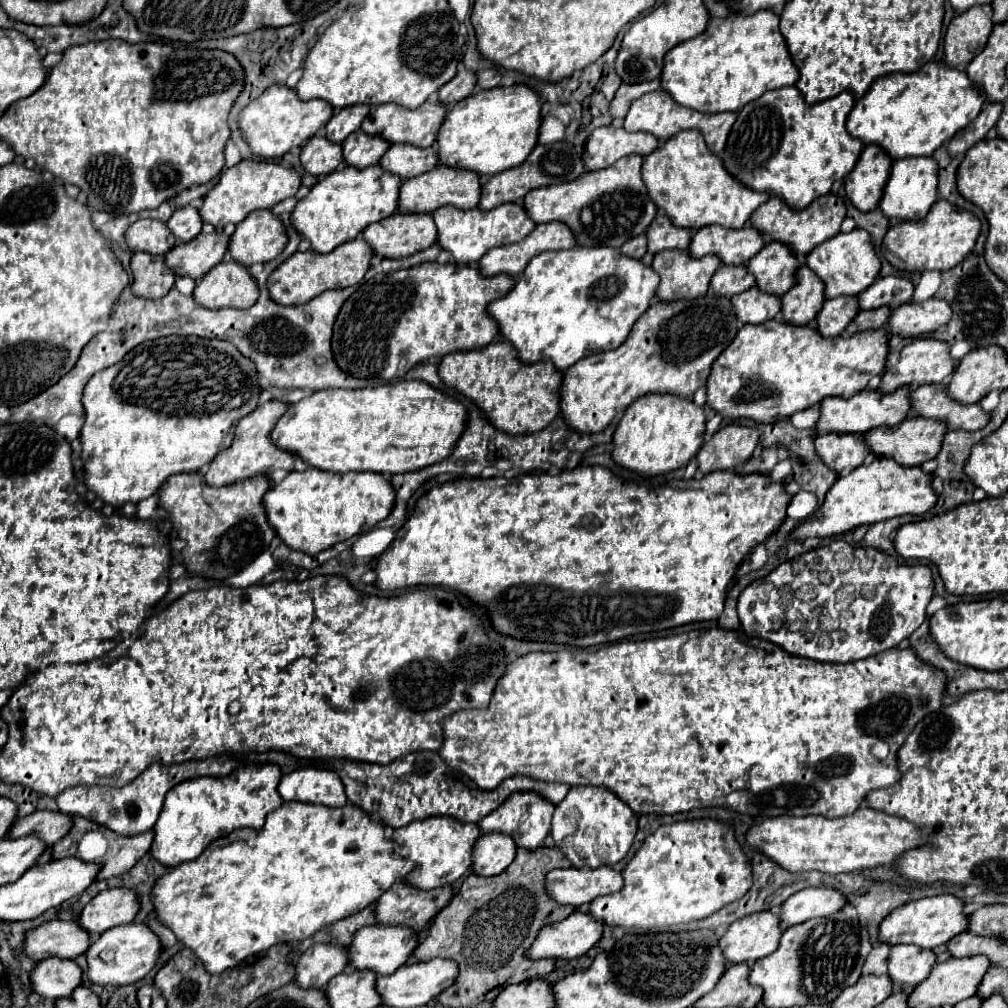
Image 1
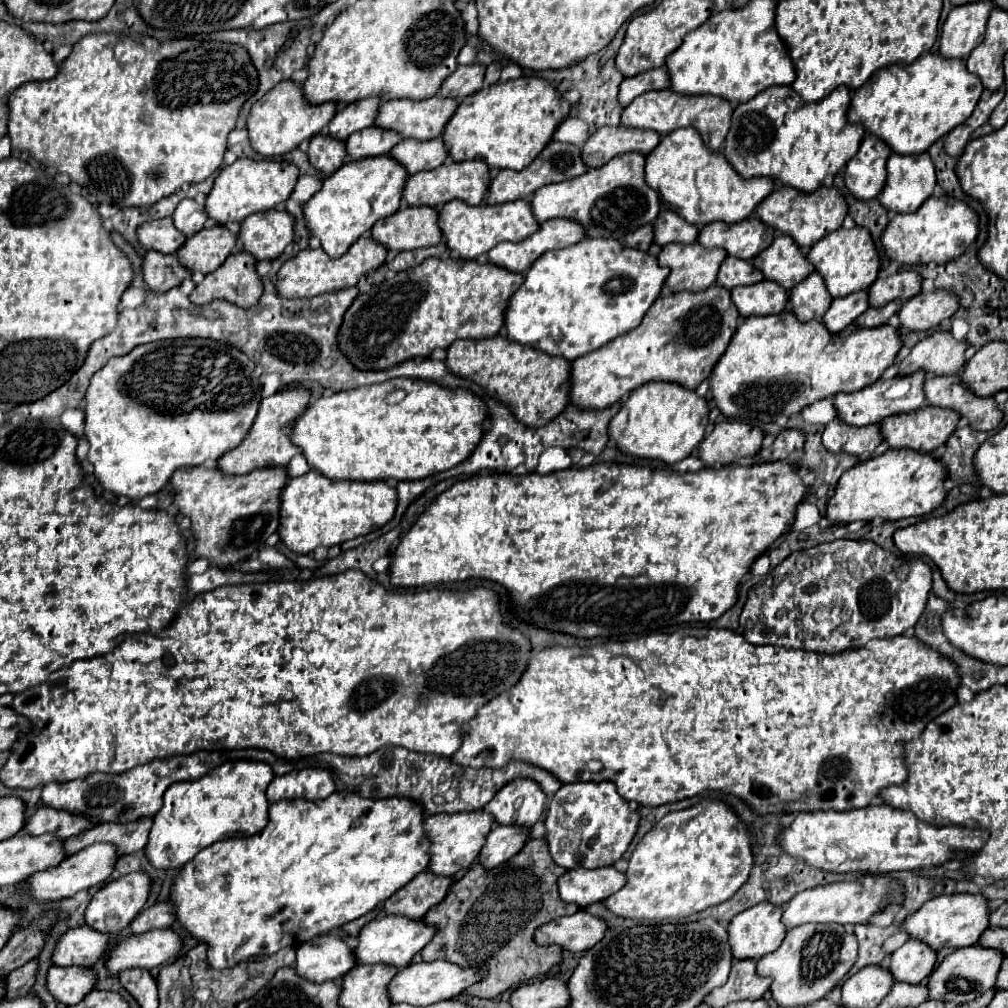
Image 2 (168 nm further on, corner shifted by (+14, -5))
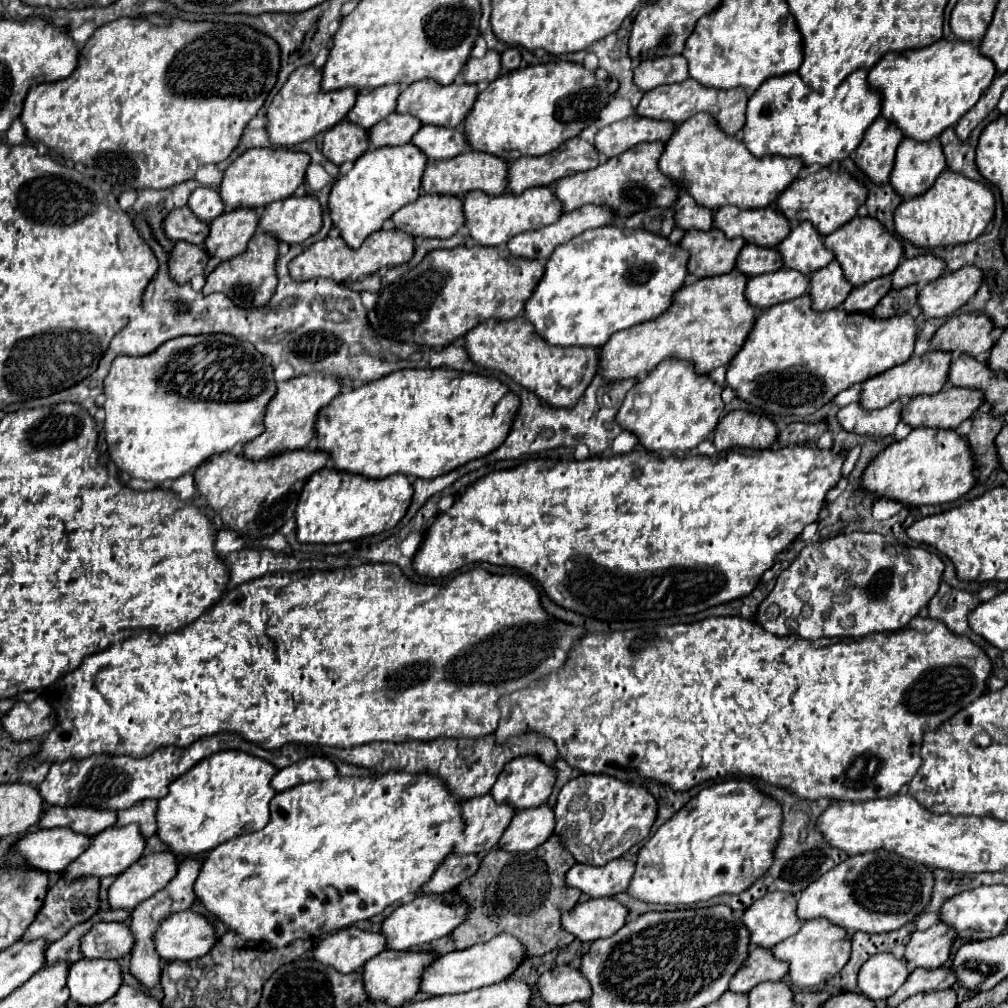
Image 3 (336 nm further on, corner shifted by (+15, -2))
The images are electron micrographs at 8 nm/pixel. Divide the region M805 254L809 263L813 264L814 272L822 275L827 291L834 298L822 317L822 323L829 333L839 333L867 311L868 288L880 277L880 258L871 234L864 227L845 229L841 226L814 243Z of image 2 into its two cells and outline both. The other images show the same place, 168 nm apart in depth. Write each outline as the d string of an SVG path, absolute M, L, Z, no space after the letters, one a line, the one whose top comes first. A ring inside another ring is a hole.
M853 227L840 229L814 243L805 251L809 263L813 264L814 272L822 275L827 291L833 298L846 297L856 291L868 290L870 284L880 277L880 258L868 229Z
M868 290L834 298L822 317L822 323L829 333L839 333L848 325L854 324L855 319L867 311L867 308L869 308Z

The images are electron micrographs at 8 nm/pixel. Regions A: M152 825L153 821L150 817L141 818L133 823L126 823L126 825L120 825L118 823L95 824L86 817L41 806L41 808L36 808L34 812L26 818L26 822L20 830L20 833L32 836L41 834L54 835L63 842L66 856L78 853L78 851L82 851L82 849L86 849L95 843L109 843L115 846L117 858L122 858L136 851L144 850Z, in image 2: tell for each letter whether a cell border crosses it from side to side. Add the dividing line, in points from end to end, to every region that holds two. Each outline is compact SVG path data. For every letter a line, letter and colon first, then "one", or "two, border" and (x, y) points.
A: two, border (95, 824), (65, 838), (63, 841)

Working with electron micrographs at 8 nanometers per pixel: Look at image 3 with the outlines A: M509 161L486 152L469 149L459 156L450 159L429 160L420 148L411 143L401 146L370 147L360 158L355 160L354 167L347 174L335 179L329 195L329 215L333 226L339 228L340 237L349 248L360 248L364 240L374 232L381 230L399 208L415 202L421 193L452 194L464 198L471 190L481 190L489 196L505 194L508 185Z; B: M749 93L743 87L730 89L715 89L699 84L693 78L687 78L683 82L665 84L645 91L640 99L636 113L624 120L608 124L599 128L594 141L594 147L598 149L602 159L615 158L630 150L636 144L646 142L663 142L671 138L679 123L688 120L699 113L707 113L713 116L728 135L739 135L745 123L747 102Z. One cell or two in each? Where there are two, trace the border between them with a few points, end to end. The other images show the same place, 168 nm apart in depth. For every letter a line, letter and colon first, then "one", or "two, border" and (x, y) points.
A: two, border (429, 160), (422, 174), (422, 191)
B: two, border (636, 113), (653, 119), (671, 120), (677, 125)

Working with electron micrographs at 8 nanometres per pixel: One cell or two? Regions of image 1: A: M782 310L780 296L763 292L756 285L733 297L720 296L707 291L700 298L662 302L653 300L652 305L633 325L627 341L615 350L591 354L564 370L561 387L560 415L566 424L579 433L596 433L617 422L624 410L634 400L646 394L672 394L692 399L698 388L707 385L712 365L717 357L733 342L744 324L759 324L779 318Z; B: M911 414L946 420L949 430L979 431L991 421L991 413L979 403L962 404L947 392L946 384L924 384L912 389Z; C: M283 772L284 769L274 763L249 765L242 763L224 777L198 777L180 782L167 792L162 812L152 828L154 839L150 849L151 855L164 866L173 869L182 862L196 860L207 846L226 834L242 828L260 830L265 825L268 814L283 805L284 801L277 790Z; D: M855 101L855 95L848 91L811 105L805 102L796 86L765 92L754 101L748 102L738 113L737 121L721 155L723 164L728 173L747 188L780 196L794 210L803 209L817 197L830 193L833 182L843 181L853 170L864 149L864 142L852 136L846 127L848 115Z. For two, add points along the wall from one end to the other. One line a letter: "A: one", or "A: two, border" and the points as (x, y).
A: two, border (731, 297), (736, 318), (742, 324)
B: one
C: one
D: one

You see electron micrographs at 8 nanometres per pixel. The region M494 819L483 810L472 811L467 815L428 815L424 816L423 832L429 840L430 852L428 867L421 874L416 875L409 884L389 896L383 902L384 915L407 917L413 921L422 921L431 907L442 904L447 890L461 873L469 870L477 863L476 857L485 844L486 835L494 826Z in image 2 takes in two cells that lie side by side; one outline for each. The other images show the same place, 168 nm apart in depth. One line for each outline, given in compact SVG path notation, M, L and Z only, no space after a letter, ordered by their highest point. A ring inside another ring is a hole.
M483 810L472 811L467 815L428 815L424 816L423 832L429 840L430 852L428 867L430 873L457 879L461 873L477 863L476 857L485 844L486 835L494 826L494 819Z
M429 870L416 875L409 884L389 896L383 902L384 915L407 917L413 921L422 921L431 907L442 904L454 878L434 875Z

